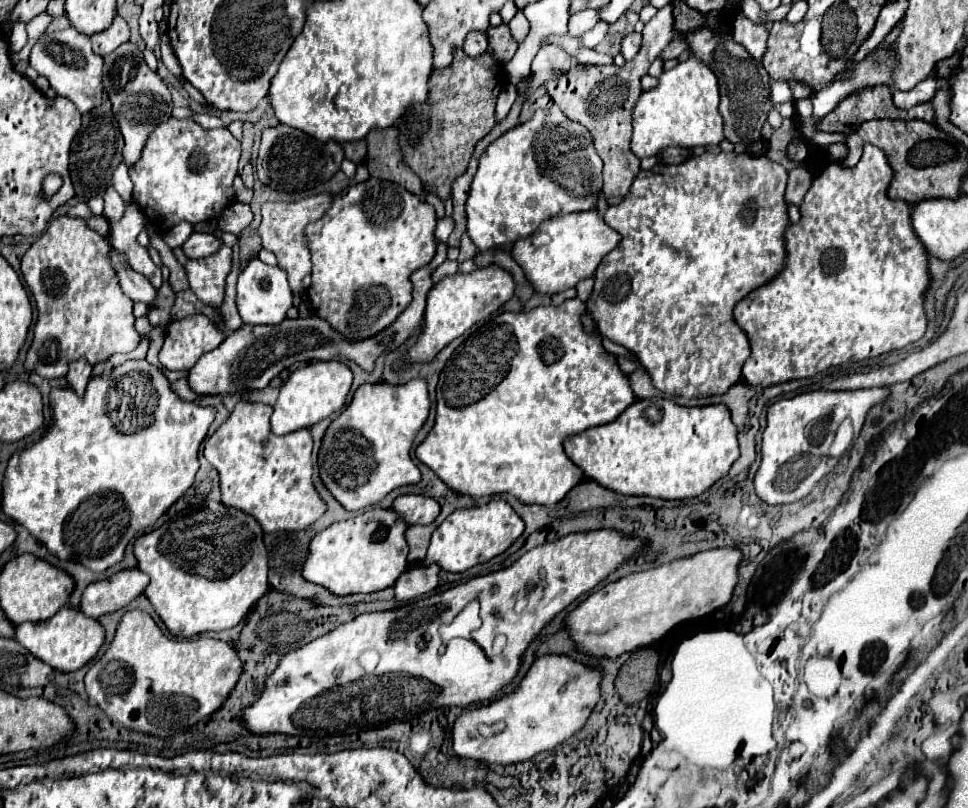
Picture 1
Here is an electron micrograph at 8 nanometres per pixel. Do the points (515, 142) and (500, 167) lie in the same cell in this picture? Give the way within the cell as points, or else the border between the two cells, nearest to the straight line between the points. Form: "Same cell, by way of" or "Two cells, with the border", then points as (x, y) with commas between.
Same cell, by way of (505, 162)

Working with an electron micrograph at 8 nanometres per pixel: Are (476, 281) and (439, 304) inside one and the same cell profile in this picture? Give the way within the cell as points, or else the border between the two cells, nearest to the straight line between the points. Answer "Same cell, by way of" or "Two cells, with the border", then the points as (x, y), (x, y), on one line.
Same cell, by way of (455, 304)

